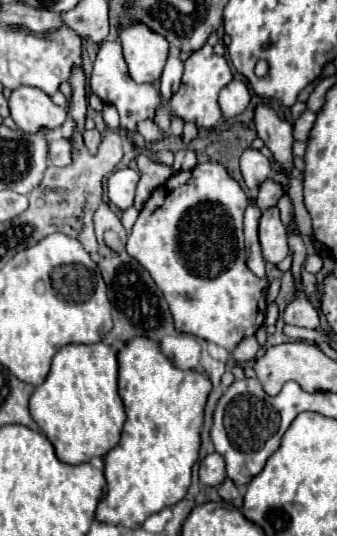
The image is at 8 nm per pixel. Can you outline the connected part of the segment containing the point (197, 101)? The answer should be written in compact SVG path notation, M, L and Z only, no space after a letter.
M205 43L197 53L191 53L189 59L185 61L185 73L179 91L171 97L169 109L173 115L183 117L185 121L195 121L203 129L211 129L223 115L217 103L219 91L233 79L229 63L225 57L219 57L209 43Z

